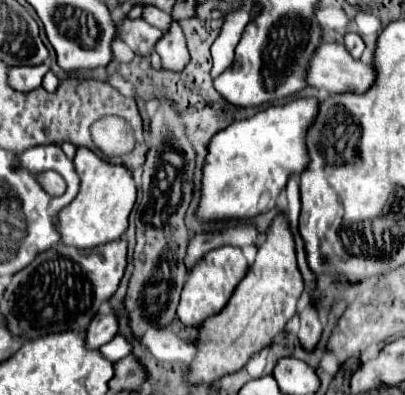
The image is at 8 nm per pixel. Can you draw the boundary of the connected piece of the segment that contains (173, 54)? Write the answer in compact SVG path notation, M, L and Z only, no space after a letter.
M172 19L170 29L164 31L162 41L158 41L158 45L156 45L156 51L162 57L162 67L170 69L170 71L182 71L186 67L186 63L190 61L190 55L186 49L186 39L184 39L184 33L176 19Z

